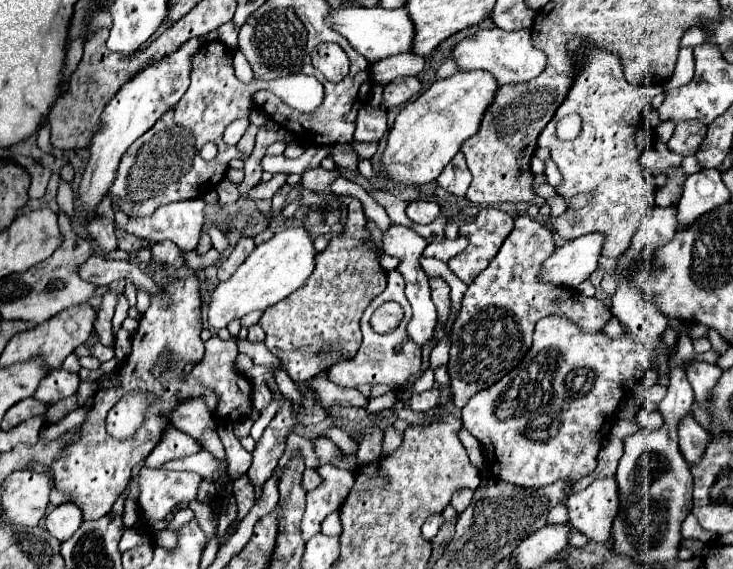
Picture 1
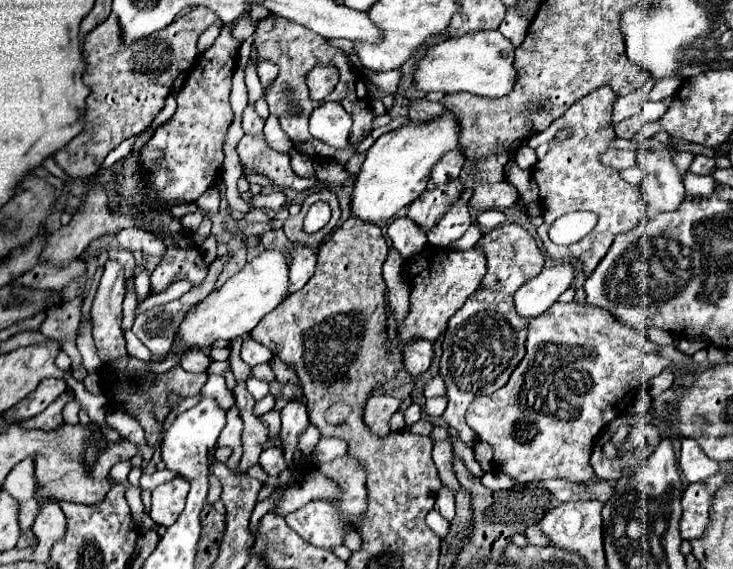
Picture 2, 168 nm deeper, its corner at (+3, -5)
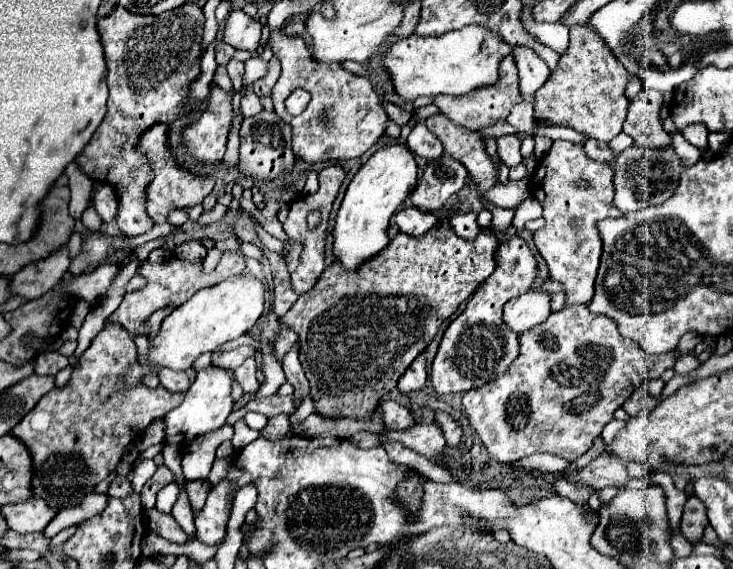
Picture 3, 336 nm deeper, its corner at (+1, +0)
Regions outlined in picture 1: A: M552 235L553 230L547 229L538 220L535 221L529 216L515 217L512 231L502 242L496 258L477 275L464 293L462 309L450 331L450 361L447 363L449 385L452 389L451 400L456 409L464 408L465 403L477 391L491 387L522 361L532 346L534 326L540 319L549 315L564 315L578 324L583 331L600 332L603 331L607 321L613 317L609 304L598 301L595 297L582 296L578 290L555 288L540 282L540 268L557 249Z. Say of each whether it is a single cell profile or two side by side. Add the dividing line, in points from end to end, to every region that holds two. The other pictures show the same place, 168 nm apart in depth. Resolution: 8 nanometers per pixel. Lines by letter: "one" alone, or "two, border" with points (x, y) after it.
A: one

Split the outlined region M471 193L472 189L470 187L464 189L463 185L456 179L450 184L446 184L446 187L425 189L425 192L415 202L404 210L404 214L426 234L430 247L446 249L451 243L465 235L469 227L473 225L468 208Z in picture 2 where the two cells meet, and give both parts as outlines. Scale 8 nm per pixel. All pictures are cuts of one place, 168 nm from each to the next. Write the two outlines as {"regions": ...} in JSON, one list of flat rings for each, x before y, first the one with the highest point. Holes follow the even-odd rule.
{"regions":[[[458,179,446,184,446,187,425,189,415,202,404,210,404,214,427,235,438,221,442,220,448,209,452,208,453,203,460,200,463,192,463,185]],[[470,187,464,189,464,192,460,194,460,200,454,202,442,220,439,220,437,225,428,232,426,236,430,247,446,249,467,233,469,227,473,225,468,208,471,193]]]}

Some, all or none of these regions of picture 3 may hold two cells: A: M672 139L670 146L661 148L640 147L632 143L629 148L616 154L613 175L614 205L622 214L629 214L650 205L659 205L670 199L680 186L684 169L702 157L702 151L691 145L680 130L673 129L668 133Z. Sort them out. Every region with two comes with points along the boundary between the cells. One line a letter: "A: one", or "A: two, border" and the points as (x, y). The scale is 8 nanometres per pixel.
A: two, border (671, 144), (679, 156), (686, 167)

